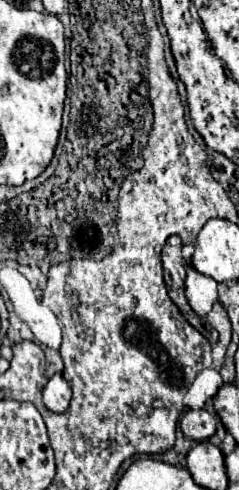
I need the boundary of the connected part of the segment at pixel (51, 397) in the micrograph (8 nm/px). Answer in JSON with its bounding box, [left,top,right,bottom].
[42,373,72,413]

